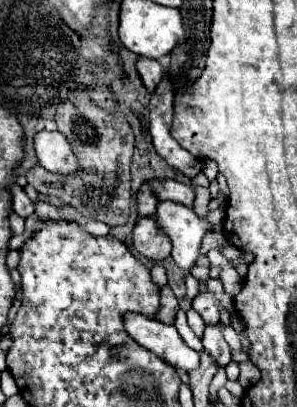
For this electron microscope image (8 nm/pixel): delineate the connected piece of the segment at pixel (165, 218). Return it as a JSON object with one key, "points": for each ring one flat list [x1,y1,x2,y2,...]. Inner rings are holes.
{"points":[[163,201,157,207,157,223,169,235,173,243,171,257,181,269,191,269,201,255,203,235,223,223,225,211,209,211,207,217,199,217,191,207]]}

